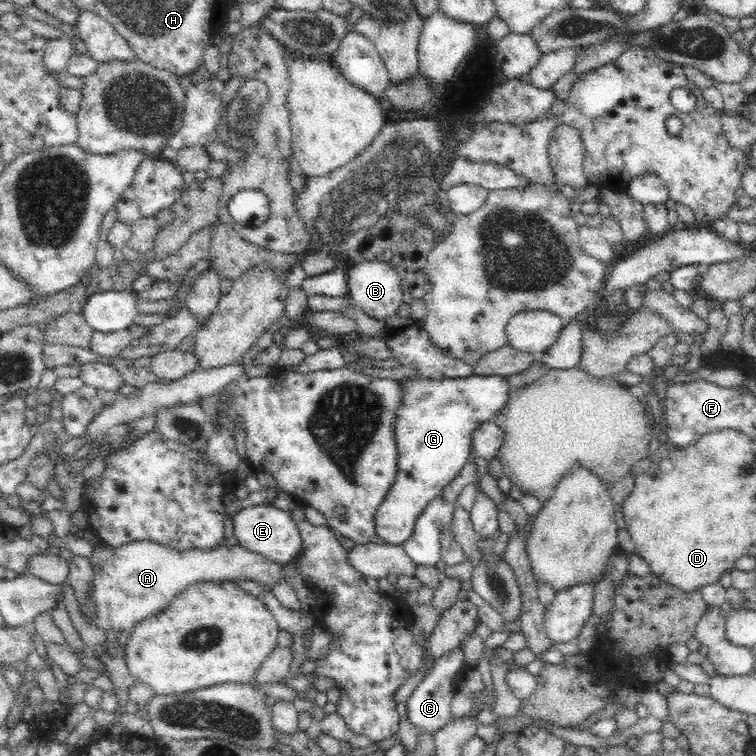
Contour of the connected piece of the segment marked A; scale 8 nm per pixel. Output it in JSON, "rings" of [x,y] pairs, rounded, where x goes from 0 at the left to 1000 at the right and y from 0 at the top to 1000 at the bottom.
{"rings":[[[179,714],[155,724],[134,717],[132,721],[123,725],[116,739],[123,754],[120,772],[120,788],[123,790],[120,792],[124,795],[124,810],[127,811],[126,821],[120,824],[135,833],[148,833],[153,840],[161,836],[171,839],[175,831],[188,823],[190,817],[212,812],[234,786],[262,769],[335,767],[360,776],[365,770],[377,767],[373,765],[376,747],[370,747],[349,734],[328,729],[315,720],[302,724],[298,714],[287,724],[274,729],[259,724],[235,729],[235,726],[228,726],[201,714]]]}

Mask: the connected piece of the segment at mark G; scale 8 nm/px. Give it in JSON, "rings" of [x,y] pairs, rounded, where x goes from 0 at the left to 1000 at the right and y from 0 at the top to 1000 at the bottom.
{"rings":[[[627,496],[615,499],[615,500],[603,500],[603,501],[553,501],[553,499],[546,497],[545,500],[540,500],[540,503],[533,503],[529,505],[530,513],[533,515],[533,529],[529,532],[529,537],[526,537],[526,542],[524,542],[524,553],[521,553],[521,578],[524,578],[524,591],[526,591],[526,622],[524,627],[524,632],[513,648],[513,653],[508,657],[508,661],[503,665],[500,675],[497,675],[496,683],[496,704],[497,708],[505,712],[508,718],[530,721],[537,717],[540,712],[548,705],[549,692],[558,680],[558,676],[563,672],[563,668],[577,656],[582,655],[585,651],[585,646],[590,644],[591,640],[595,640],[603,631],[604,627],[614,619],[616,611],[626,606],[624,602],[624,589],[622,587],[623,578],[626,577],[626,571],[638,561],[639,558],[655,556],[659,550],[663,550],[661,544],[669,537],[672,533],[672,526],[677,519],[675,508],[669,499],[664,497],[638,497],[638,496]]]}

